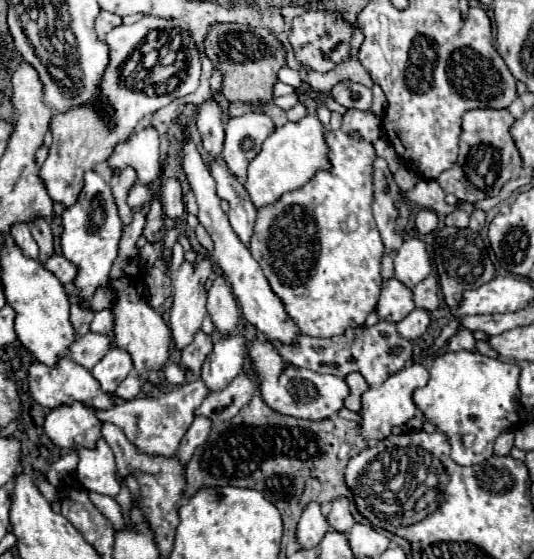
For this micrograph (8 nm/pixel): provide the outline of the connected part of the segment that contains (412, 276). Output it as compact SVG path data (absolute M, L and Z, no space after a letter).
M419 239L403 241L403 245L397 251L397 257L393 259L393 271L395 271L393 277L399 279L409 289L421 283L431 273L425 243Z

